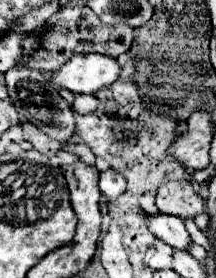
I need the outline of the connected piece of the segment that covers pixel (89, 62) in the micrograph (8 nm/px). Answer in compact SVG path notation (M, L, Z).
M74 54L52 74L52 82L70 92L94 94L116 82L118 76L120 66L114 58L102 54Z

